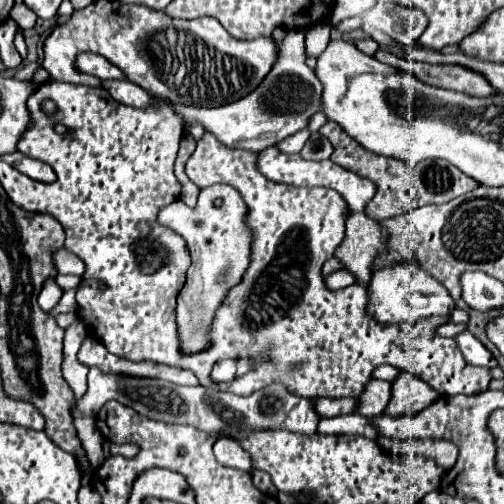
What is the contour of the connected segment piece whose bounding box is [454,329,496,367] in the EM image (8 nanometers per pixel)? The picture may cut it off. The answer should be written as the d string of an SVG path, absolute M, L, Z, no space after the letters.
M468 329L458 333L454 341L458 343L458 349L464 355L466 363L478 365L478 367L496 367L496 359L492 357L492 353Z

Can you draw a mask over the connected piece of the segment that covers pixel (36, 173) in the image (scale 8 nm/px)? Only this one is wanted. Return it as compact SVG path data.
M24 153L4 155L2 159L4 159L8 165L16 167L20 173L28 175L30 179L34 179L34 181L42 181L42 183L52 183L52 181L56 181L56 173L52 171L50 165L46 165L46 163L38 161L38 159L32 159L32 157L28 157L28 155L24 155Z

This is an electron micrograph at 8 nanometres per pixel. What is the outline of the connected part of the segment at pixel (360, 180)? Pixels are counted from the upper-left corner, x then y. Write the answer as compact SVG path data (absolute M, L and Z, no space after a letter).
M268 147L268 149L264 149L264 153L258 153L256 167L260 167L260 173L274 183L284 183L284 185L294 185L294 187L328 187L328 189L338 191L348 205L346 217L350 217L354 213L362 213L364 207L368 205L368 201L376 195L376 185L372 181L368 181L366 177L360 177L348 169L342 169L340 165L332 163L330 159L304 161L298 153L286 155L286 153L280 153L276 147Z

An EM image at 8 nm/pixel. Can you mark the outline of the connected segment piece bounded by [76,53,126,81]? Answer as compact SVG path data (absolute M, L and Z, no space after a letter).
M82 53L82 55L78 55L76 67L78 65L90 65L90 73L100 77L102 81L106 81L106 79L126 79L124 73L118 67L114 67L104 57L94 55L94 53Z

